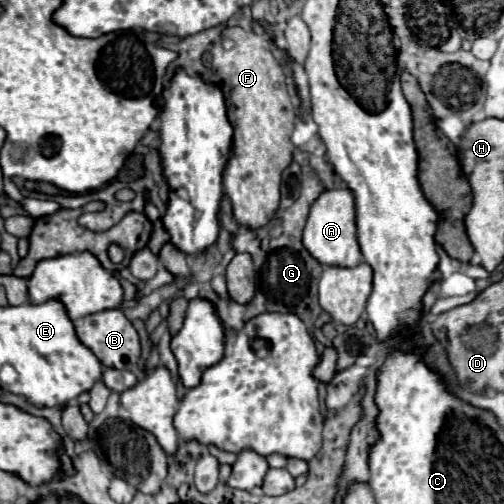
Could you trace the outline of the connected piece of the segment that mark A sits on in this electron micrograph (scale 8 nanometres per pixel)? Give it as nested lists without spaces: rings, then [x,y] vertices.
[[[347,187],[327,189],[311,205],[307,225],[303,231],[303,245],[323,265],[355,267],[363,259],[355,231],[357,229],[355,229],[355,197],[353,197],[353,191]]]

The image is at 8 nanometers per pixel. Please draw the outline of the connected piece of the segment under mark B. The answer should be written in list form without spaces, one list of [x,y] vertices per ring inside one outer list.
[[[109,309],[109,311],[99,311],[93,315],[81,317],[75,321],[75,329],[77,329],[77,337],[81,339],[81,343],[85,343],[105,367],[137,371],[137,361],[141,357],[139,335],[121,309]]]

